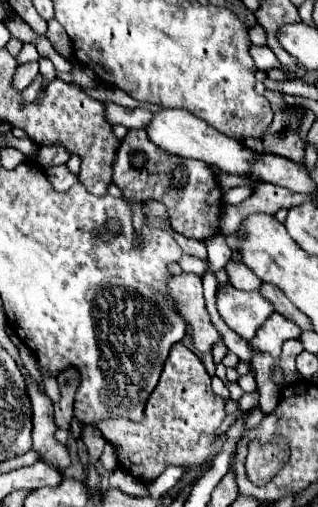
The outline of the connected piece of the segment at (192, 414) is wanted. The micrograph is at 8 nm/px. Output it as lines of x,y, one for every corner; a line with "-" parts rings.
182,343
174,345
174,349
170,351
170,357
168,357
168,361
164,365
160,381
158,381
156,389
148,397
142,421
112,417
112,419
104,419
104,421
96,423
96,429
116,449
118,469
124,469
126,473
130,473
134,479
138,479
142,483
152,483
170,465
182,467
186,471
200,469
208,461
208,457
212,453
212,447
216,445
216,439
218,439
216,429
222,425
222,421
226,417
226,409
224,409
226,401
212,391
210,383
212,383
212,377
208,375
206,367
198,359
198,355
192,349
188,349
186,345
182,345

